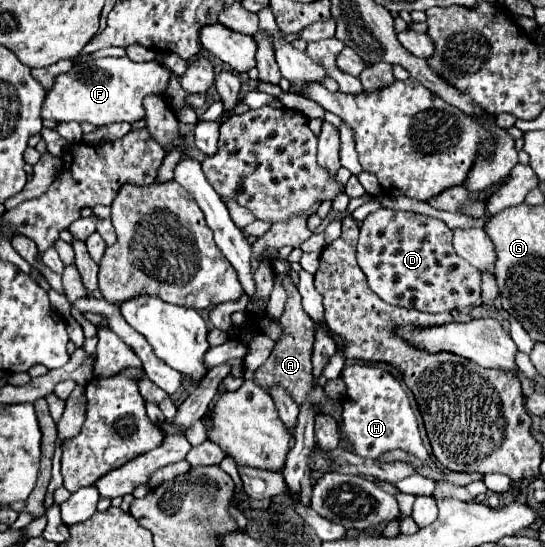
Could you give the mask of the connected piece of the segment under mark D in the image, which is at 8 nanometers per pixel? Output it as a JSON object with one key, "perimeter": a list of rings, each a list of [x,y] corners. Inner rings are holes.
{"perimeter":[[[379,208],[361,222],[357,263],[363,268],[371,290],[387,304],[419,312],[465,310],[481,298],[479,270],[459,258],[451,246],[451,230],[443,220]]]}

